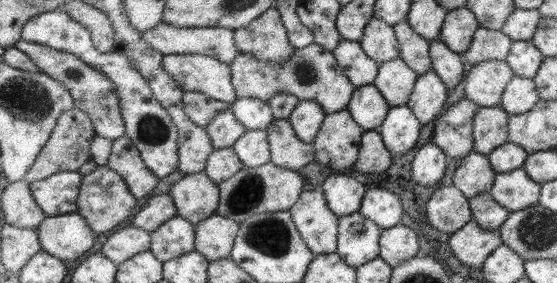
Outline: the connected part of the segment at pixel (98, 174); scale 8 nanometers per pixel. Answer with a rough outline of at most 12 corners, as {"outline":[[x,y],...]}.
{"outline":[[109,165],[83,177],[78,212],[96,233],[122,225],[136,207]]}

